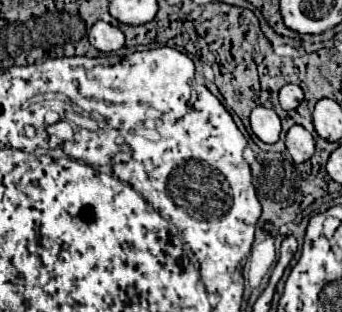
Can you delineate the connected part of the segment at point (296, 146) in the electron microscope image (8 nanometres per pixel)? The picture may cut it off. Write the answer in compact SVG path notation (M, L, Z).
M294 125L288 131L288 135L286 135L286 149L292 155L294 163L308 161L314 155L314 151L316 151L312 135L302 125Z

